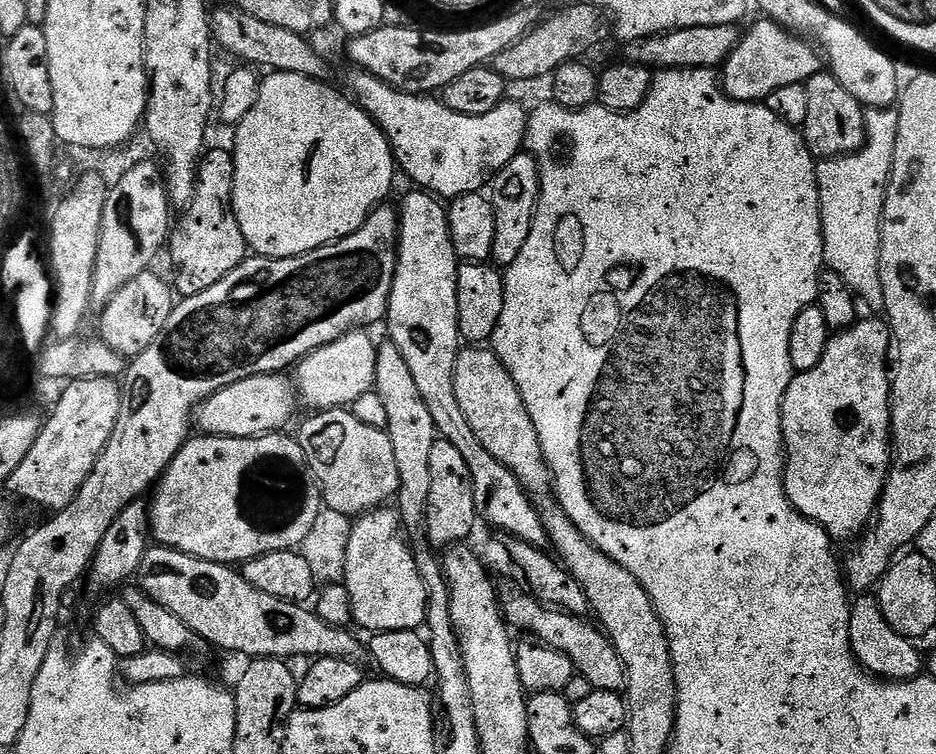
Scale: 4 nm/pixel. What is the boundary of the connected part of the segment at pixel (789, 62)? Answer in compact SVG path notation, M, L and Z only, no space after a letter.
M760 18L760 21L753 26L749 32L745 31L737 42L736 48L722 65L722 87L724 93L732 100L751 100L753 102L764 102L774 90L791 84L804 84L822 68L822 56L811 43L804 41L805 37L800 34L793 34L787 28L767 18Z

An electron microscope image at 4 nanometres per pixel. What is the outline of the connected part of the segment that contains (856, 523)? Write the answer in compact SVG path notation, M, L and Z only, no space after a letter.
M857 319L852 327L837 331L829 339L822 362L814 370L795 373L782 398L784 493L807 520L825 528L836 542L855 541L869 527L892 467L892 386L888 372L892 329L887 319L872 319L876 320Z

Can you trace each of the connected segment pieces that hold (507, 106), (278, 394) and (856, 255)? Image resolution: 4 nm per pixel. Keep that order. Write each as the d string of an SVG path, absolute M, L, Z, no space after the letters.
M356 70L353 73L348 80L349 86L352 87L351 95L355 103L359 104L371 116L372 121L384 131L388 145L392 147L392 155L396 157L399 171L403 175L405 172L416 183L413 185L432 193L437 198L445 198L444 196L455 198L471 192L480 192L483 184L485 187L493 176L499 174L502 166L506 166L506 162L510 162L510 158L517 156L524 148L529 109L515 104L512 98L505 98L498 106L494 106L494 110L490 110L490 114L481 116L458 114L450 110L443 99L433 98L428 94L403 92L363 70Z
M284 374L251 376L242 378L210 398L206 398L194 412L194 424L205 436L233 436L246 439L248 436L267 436L284 430L288 419L296 412L298 393L291 379Z
M895 107L869 108L864 113L866 138L864 144L849 156L829 156L816 166L818 194L820 195L820 217L824 239L824 263L827 271L838 274L856 296L857 301L869 304L873 313L884 312L884 291L880 277L880 231L884 225L884 199L888 179L892 177L894 146L898 142L898 111Z

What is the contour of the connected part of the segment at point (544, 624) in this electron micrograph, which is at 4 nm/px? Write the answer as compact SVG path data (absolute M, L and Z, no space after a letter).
M508 588L499 593L504 619L513 629L521 628L524 634L531 634L542 644L566 654L574 662L577 673L585 676L595 690L610 690L623 693L628 687L628 671L618 658L611 640L595 623L587 624L587 619L573 616L571 612L561 612L540 603L527 591L519 592Z

